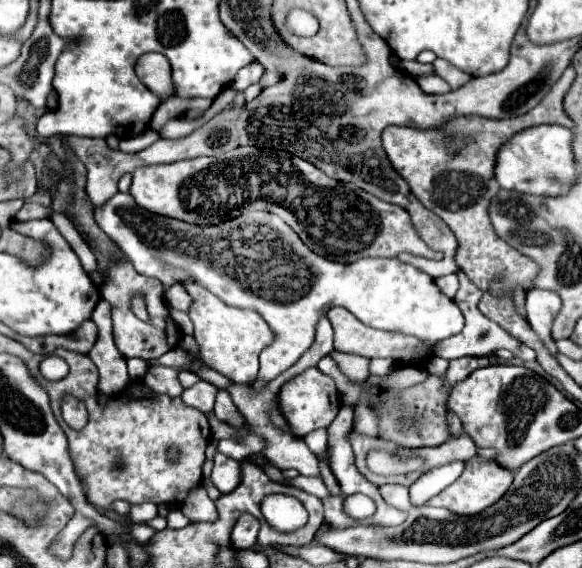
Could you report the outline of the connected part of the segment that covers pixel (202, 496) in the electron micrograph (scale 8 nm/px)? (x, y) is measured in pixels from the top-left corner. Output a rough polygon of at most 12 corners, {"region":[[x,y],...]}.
{"region":[[202,484],[188,492],[180,510],[190,522],[216,520]]}

